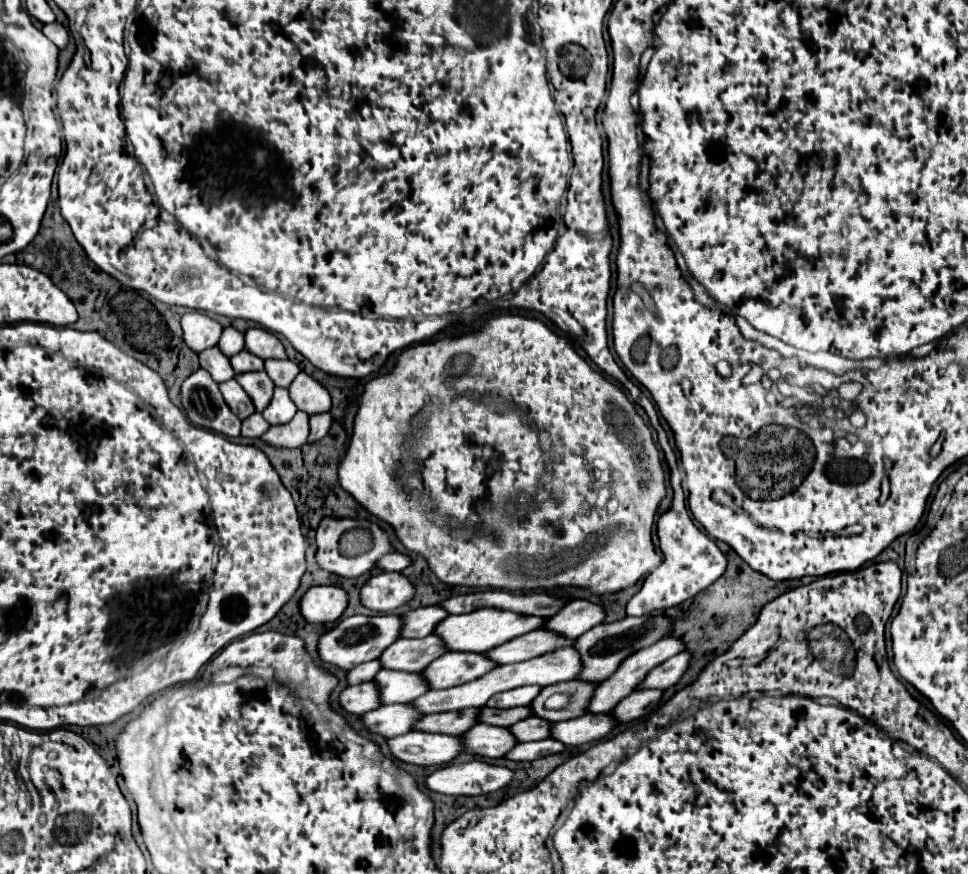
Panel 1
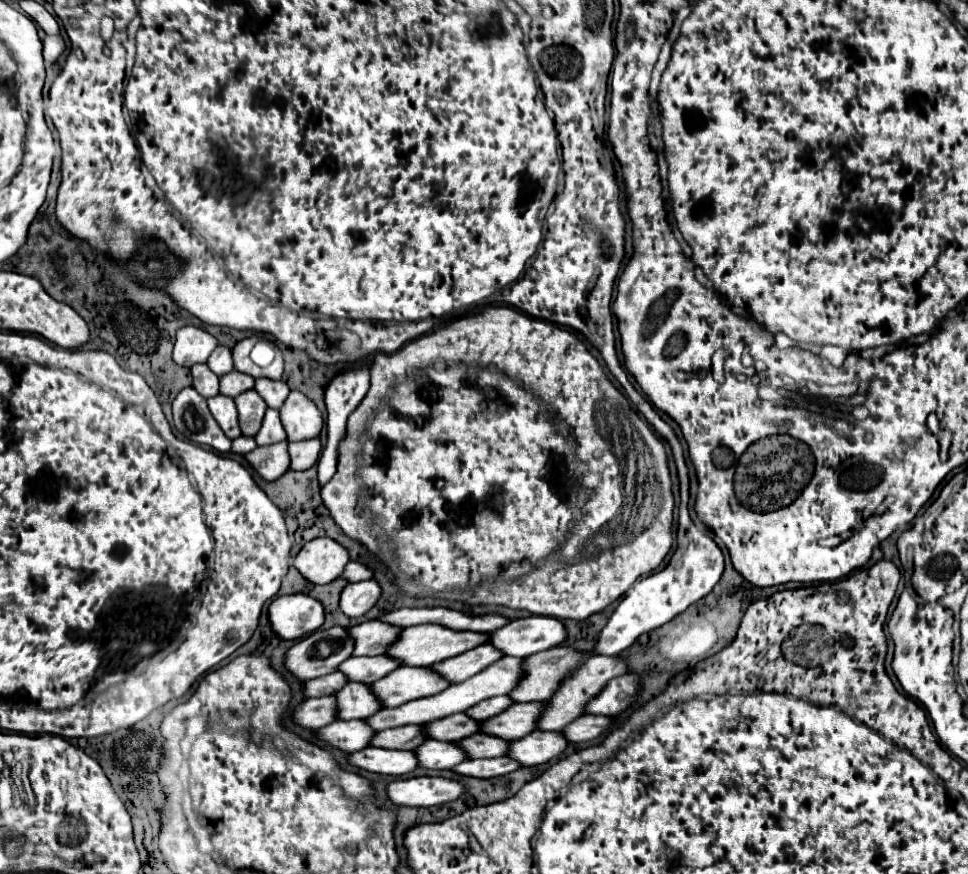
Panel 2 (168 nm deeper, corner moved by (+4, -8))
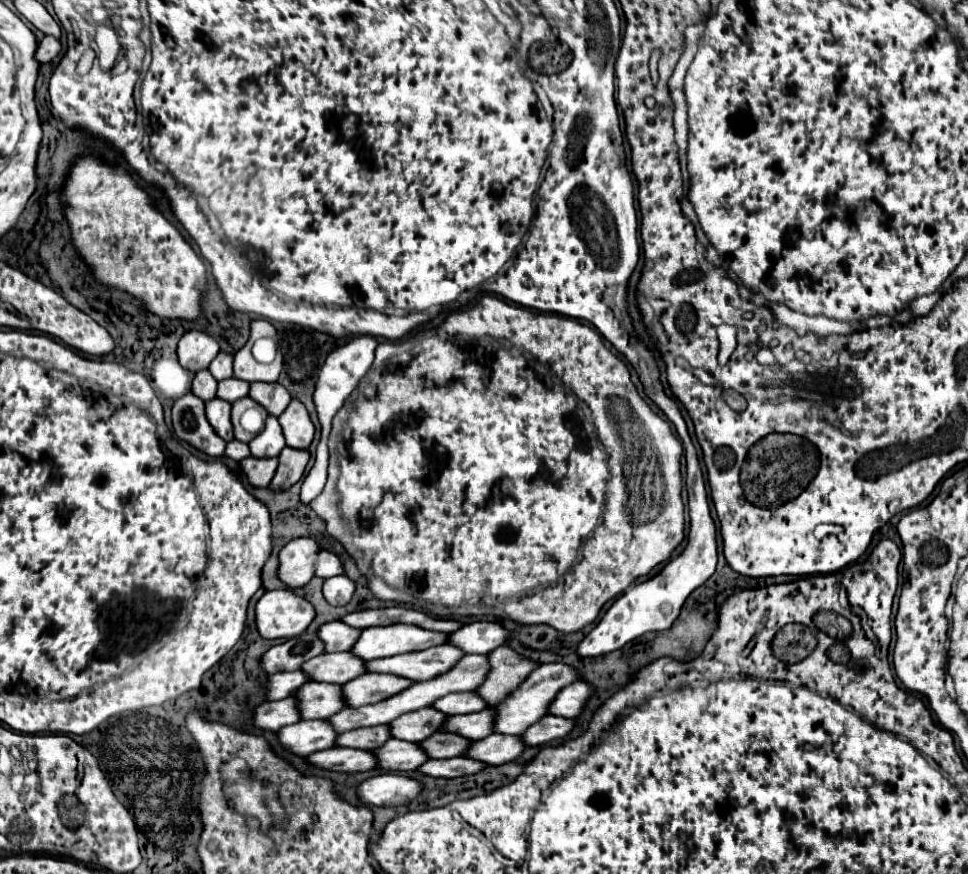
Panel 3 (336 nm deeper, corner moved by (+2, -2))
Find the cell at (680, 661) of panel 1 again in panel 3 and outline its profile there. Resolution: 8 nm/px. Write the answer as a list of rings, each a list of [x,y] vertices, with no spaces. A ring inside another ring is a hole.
[[[579,680],[559,692],[559,698],[551,704],[551,714],[563,716],[563,718],[575,718],[583,712],[591,696],[595,694],[595,686],[591,682]]]

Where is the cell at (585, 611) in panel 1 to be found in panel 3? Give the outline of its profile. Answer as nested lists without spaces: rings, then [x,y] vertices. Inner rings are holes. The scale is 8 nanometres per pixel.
[[[473,622],[451,634],[451,642],[467,654],[489,654],[509,640],[511,632],[499,622]]]

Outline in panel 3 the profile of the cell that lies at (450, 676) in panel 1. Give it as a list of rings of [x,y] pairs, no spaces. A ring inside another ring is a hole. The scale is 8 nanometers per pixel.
[[[367,672],[367,674],[343,684],[343,698],[347,698],[347,704],[351,708],[359,708],[359,706],[387,700],[393,694],[399,694],[401,690],[407,690],[413,684],[415,684],[413,680],[399,678],[395,674]]]

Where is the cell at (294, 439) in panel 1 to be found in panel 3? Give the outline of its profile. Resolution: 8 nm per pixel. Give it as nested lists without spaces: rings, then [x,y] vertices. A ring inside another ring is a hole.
[[[247,456],[241,460],[241,470],[253,486],[269,486],[279,466],[279,458],[253,458]]]

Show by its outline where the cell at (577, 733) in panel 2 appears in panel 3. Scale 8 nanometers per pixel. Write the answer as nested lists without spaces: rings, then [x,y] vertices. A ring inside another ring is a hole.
[[[547,716],[539,720],[535,726],[531,726],[527,734],[523,734],[523,742],[527,742],[527,746],[543,746],[553,740],[563,740],[573,728],[575,728],[573,718]]]

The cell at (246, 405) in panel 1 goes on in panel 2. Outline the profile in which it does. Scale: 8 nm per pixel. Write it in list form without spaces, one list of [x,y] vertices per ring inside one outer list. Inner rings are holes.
[[[219,394],[219,396],[209,398],[207,406],[209,406],[209,412],[213,414],[213,418],[217,420],[217,424],[221,426],[221,430],[225,432],[227,438],[235,440],[241,436],[241,430],[237,424],[237,408],[235,408],[233,398]]]

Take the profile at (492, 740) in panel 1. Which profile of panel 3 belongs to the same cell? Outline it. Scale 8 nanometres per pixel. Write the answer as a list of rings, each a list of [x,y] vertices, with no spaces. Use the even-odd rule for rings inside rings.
[[[391,738],[391,742],[387,742],[387,746],[383,746],[383,750],[377,750],[375,754],[383,758],[383,762],[379,762],[379,768],[399,770],[399,772],[415,770],[429,760],[425,750],[417,742],[407,742],[397,738]]]

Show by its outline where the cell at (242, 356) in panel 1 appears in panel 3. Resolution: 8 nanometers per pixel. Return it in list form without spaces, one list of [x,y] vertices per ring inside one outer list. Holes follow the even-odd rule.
[[[235,376],[231,378],[225,378],[219,382],[219,390],[217,390],[217,398],[223,398],[227,402],[235,402],[243,396],[249,394],[249,382],[243,382]]]

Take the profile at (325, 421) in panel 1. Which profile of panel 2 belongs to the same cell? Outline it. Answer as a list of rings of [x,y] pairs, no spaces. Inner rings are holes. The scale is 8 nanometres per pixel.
[[[319,438],[303,440],[303,442],[291,442],[287,446],[287,452],[291,458],[289,470],[309,470],[319,458],[321,444],[319,444]]]

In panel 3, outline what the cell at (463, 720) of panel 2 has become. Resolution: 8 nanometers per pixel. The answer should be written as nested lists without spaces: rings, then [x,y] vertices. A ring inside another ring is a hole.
[[[433,708],[415,710],[411,714],[399,716],[395,722],[391,722],[391,734],[399,740],[423,742],[429,736],[437,734],[443,728],[447,718],[449,718],[447,714],[433,710]]]

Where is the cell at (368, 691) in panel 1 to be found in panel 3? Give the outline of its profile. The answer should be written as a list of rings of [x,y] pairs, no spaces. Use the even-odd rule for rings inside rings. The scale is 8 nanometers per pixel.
[[[295,696],[279,700],[279,702],[265,702],[255,708],[253,722],[263,730],[281,730],[283,726],[295,724],[301,720],[299,700]]]

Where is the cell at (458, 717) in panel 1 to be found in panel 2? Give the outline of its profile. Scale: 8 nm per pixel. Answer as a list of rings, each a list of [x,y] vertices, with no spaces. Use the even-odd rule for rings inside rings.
[[[399,726],[377,732],[373,736],[369,746],[375,748],[393,748],[393,750],[415,750],[421,742],[425,742],[425,736],[421,732],[421,726]]]

